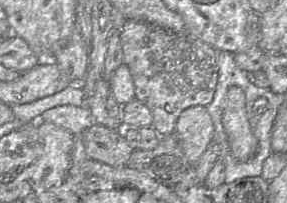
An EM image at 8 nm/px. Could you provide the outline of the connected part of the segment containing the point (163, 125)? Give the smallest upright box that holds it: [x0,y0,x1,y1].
[120,20,218,136]

